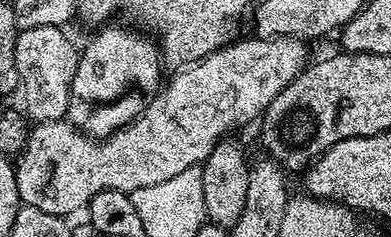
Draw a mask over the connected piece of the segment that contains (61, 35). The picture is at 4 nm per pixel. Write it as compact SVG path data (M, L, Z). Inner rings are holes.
M58 26L20 30L17 36L17 72L26 117L32 123L58 122L67 118L71 101L69 92L73 88L73 76L77 72L80 51L75 50L66 29Z

